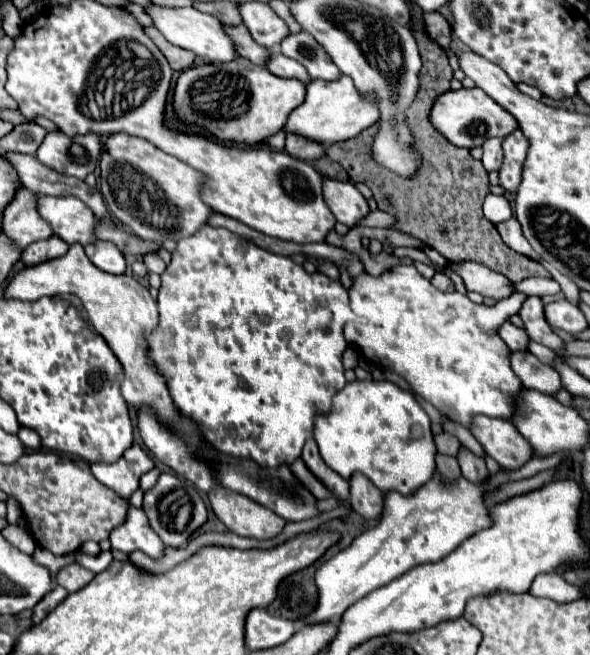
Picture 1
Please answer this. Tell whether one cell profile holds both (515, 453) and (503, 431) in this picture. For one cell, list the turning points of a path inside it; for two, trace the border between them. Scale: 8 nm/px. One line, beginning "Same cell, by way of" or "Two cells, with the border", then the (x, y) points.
Same cell, by way of (507, 447)

